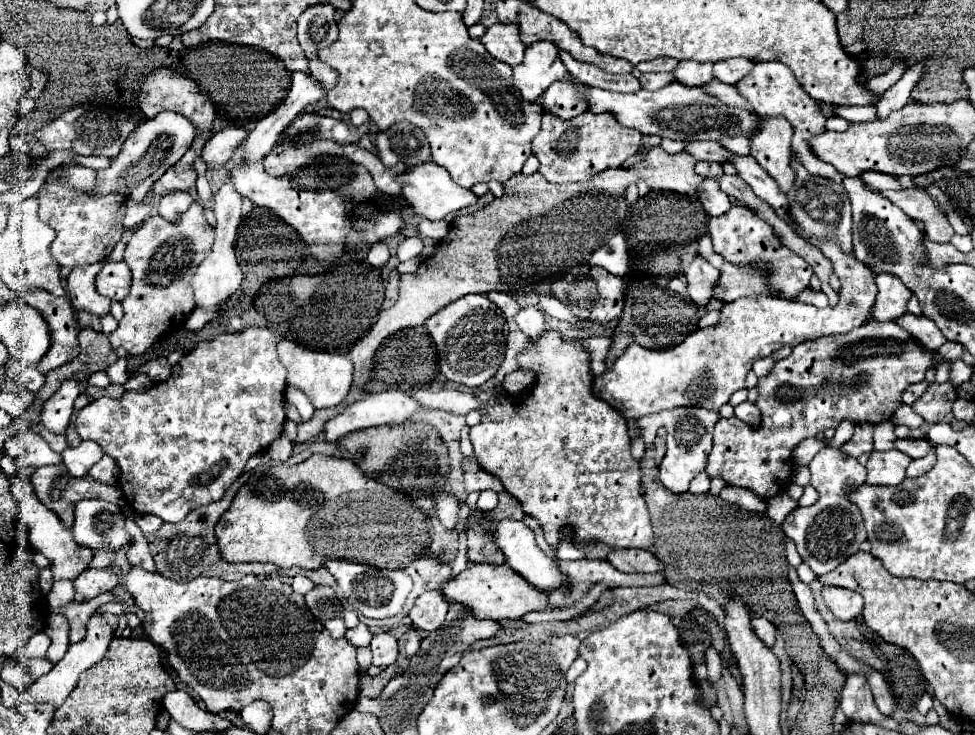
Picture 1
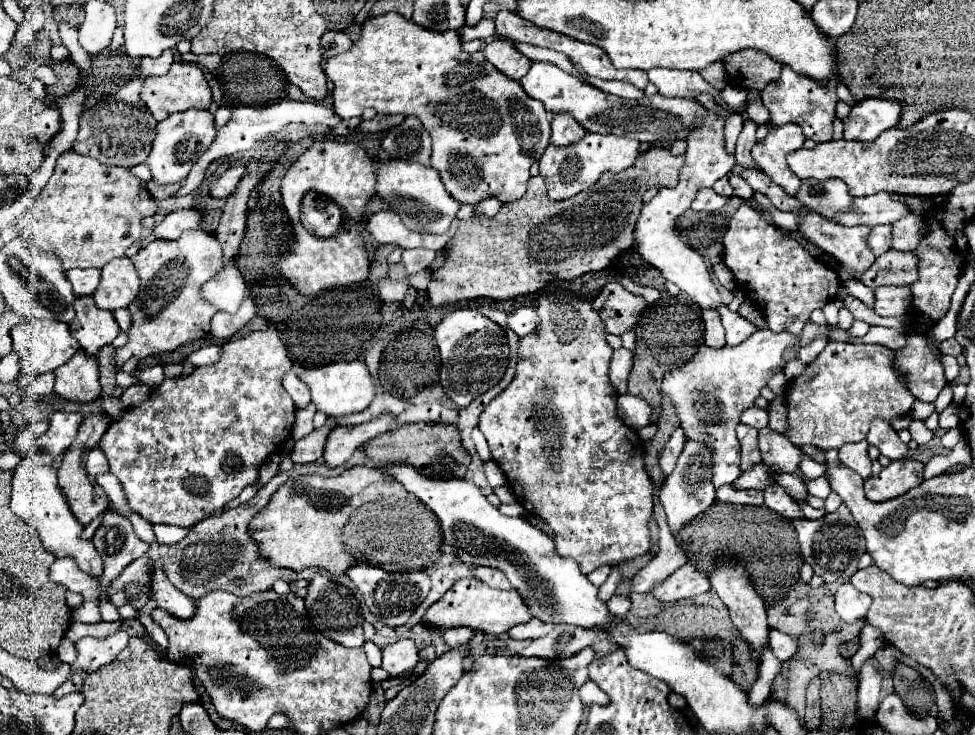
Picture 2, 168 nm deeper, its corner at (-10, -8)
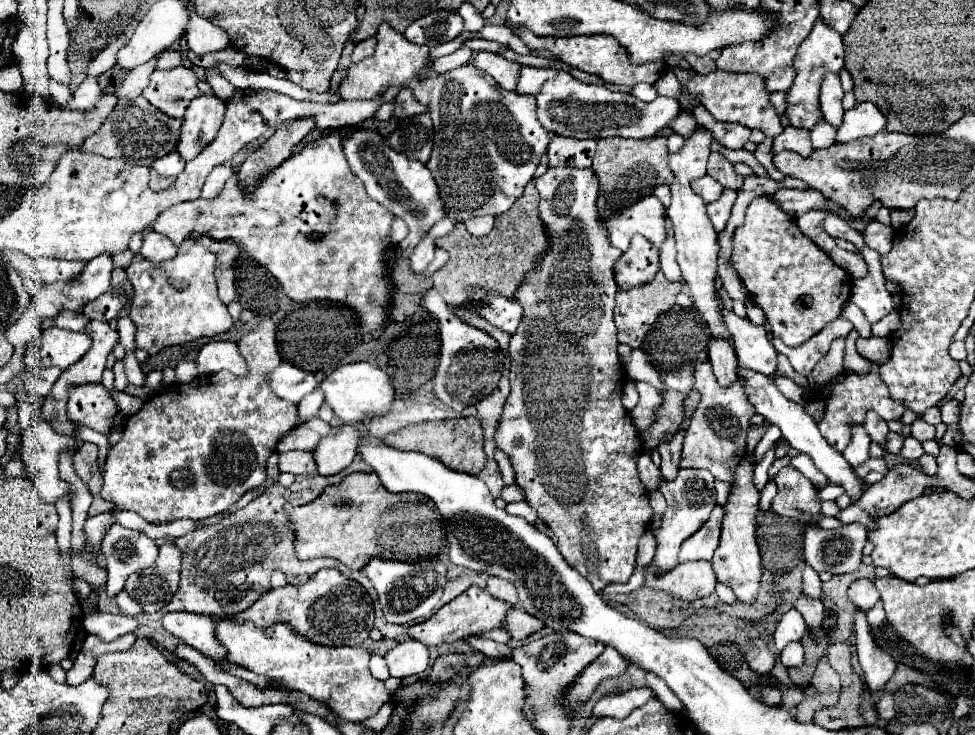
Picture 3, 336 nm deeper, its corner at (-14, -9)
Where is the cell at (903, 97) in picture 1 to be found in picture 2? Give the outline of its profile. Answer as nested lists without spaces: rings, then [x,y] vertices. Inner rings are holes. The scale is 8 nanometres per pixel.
[[[863,99],[853,105],[849,115],[843,119],[843,139],[849,141],[875,141],[885,129],[897,125],[901,117],[899,101]]]

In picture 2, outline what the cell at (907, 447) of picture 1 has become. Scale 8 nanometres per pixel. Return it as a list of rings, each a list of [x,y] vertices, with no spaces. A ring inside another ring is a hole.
[[[873,419],[871,421],[867,441],[871,445],[875,445],[881,451],[881,455],[885,455],[889,459],[903,459],[909,451],[909,447],[905,443],[901,443],[901,439],[893,431],[893,427],[883,419]]]

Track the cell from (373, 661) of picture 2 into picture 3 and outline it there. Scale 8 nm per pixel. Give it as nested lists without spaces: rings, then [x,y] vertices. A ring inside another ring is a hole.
[[[373,654],[371,656],[371,662],[369,662],[369,668],[371,668],[371,674],[379,680],[385,680],[389,678],[389,670],[387,670],[387,664],[385,664],[385,658],[379,656],[379,654]]]

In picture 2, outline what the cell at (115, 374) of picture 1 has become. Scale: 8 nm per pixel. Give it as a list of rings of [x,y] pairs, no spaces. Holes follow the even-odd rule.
[[[155,365],[151,369],[145,369],[145,371],[137,371],[137,379],[149,387],[155,387],[159,385],[161,381],[165,379],[163,367],[161,365]]]

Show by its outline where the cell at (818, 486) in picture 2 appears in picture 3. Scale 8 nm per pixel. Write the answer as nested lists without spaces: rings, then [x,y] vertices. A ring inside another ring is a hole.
[[[797,454],[795,458],[791,458],[791,464],[793,464],[799,472],[803,472],[803,474],[813,482],[815,488],[825,488],[825,486],[829,484],[827,478],[815,468],[813,460],[811,460],[807,454]]]

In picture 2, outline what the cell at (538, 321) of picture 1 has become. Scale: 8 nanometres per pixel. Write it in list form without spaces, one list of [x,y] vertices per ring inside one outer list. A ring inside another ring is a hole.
[[[521,307],[521,309],[515,309],[513,313],[509,313],[509,317],[507,317],[507,325],[519,335],[519,337],[523,337],[523,335],[529,335],[529,333],[533,333],[539,323],[539,317],[537,317],[537,313],[531,309],[531,307]]]

